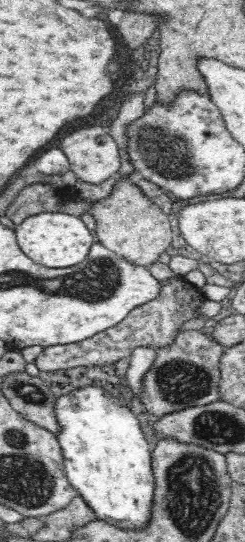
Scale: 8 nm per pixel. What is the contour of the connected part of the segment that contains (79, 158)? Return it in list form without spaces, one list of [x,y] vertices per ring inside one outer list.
[[[108,126],[83,127],[83,129],[71,131],[67,137],[61,139],[61,149],[69,158],[71,169],[78,181],[85,182],[87,185],[99,186],[117,176],[121,167],[120,149],[109,131]]]

